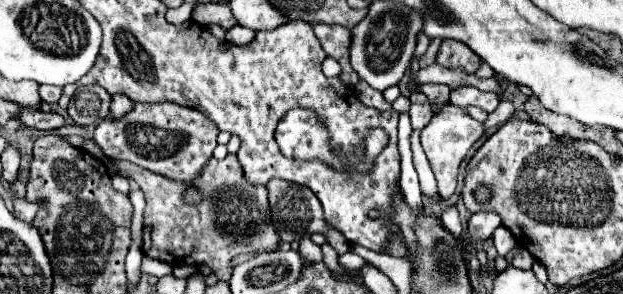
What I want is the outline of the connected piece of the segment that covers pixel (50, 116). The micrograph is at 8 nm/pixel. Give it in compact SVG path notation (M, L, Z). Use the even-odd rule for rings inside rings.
M26 108L18 116L20 116L20 120L26 126L38 128L38 130L56 130L56 128L66 124L66 120L60 114L56 114L56 112L42 112L42 110L34 110L34 108Z

